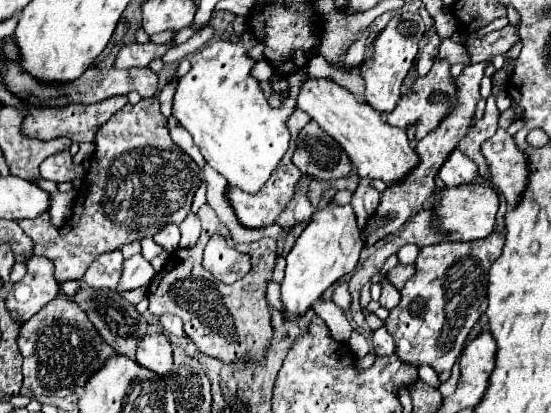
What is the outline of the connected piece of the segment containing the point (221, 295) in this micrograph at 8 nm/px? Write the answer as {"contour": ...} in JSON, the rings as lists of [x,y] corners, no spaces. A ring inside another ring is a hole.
{"contour":[[[210,205],[200,207],[198,217],[202,223],[198,243],[190,249],[178,249],[170,253],[164,269],[156,273],[148,287],[150,299],[148,309],[154,315],[164,313],[178,315],[184,323],[184,333],[196,343],[196,347],[204,355],[216,357],[224,363],[230,363],[234,359],[262,359],[272,341],[270,309],[266,303],[266,283],[272,279],[272,269],[276,263],[276,241],[264,237],[254,243],[236,245],[230,237],[230,231],[216,217]],[[212,235],[222,235],[228,241],[228,245],[238,247],[238,251],[252,255],[252,269],[240,281],[224,285],[202,267],[202,251]]]}

